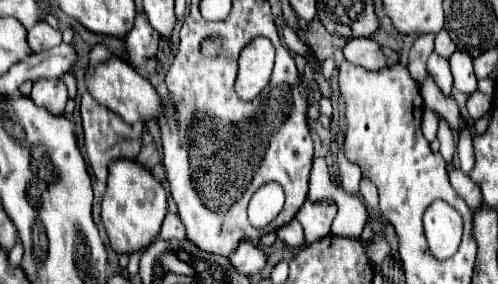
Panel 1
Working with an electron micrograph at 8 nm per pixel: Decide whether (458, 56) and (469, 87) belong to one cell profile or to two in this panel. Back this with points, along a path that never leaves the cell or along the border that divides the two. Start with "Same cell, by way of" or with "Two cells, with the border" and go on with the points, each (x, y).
Same cell, by way of (467, 84)

